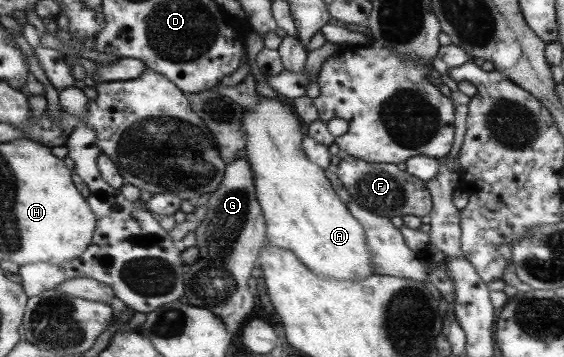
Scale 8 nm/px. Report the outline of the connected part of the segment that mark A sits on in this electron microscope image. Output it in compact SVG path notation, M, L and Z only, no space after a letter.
M259 97L260 102L254 108L245 108L243 130L247 133L245 158L255 174L258 199L268 222L268 243L278 245L281 249L290 249L306 268L336 280L362 281L376 274L376 264L372 264L372 250L363 225L352 217L347 202L335 191L324 169L310 160L303 149L304 134L300 120L284 102L276 98Z

